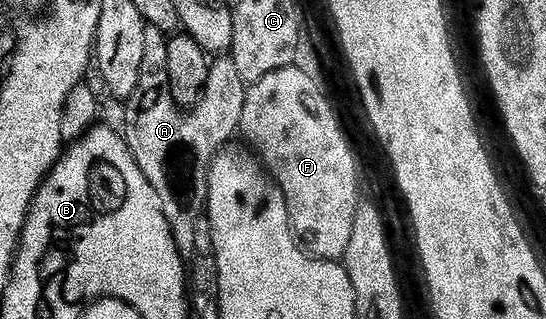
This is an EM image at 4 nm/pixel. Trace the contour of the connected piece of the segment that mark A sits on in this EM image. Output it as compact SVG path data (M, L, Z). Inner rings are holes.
M147 26L145 30L145 52L141 63L140 78L137 81L135 93L129 99L131 113L127 120L131 129L125 132L125 139L131 145L135 161L141 166L145 178L153 186L157 198L161 198L161 206L165 210L165 218L171 227L173 238L184 257L196 255L197 222L204 219L207 206L207 191L209 190L209 174L211 163L216 156L224 151L223 148L239 132L241 110L245 110L245 98L248 85L237 74L237 66L230 58L219 58L211 64L211 73L207 79L207 87L203 89L203 97L194 108L184 111L171 97L169 87L171 79L167 73L167 40L164 33L157 28Z

